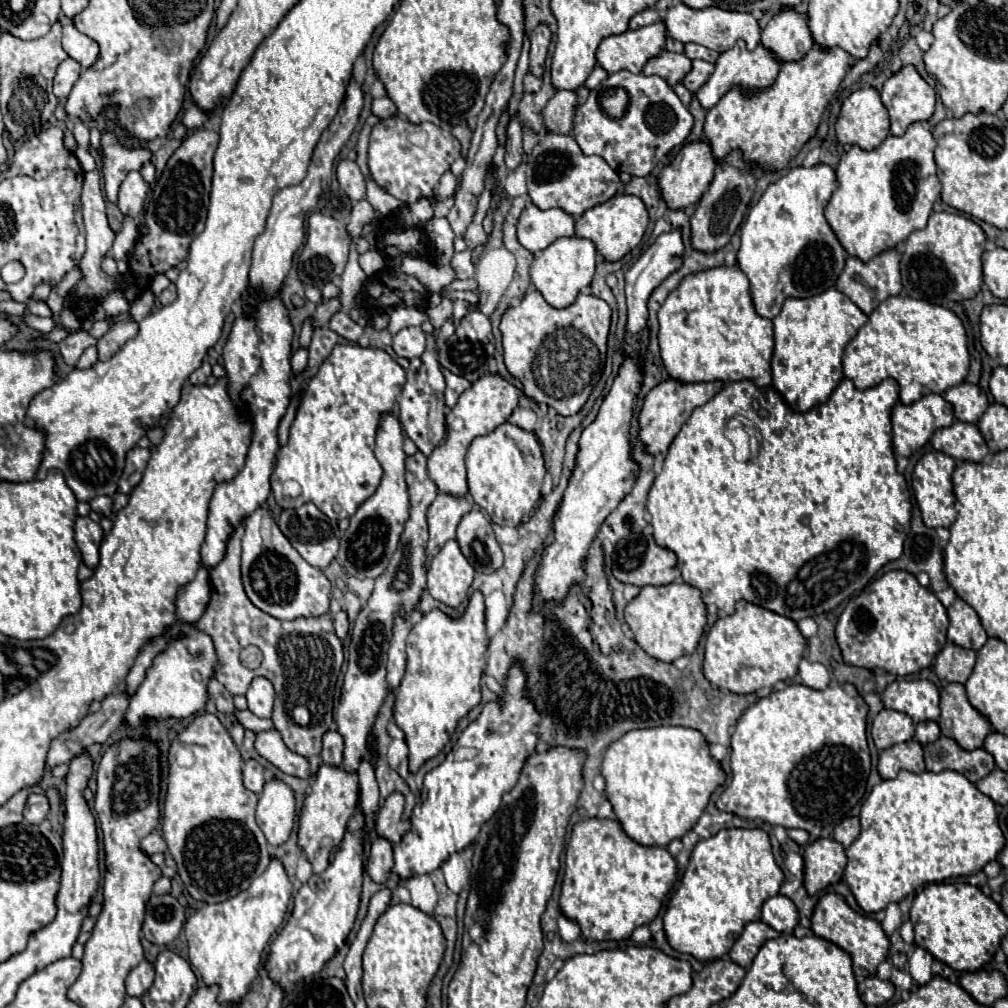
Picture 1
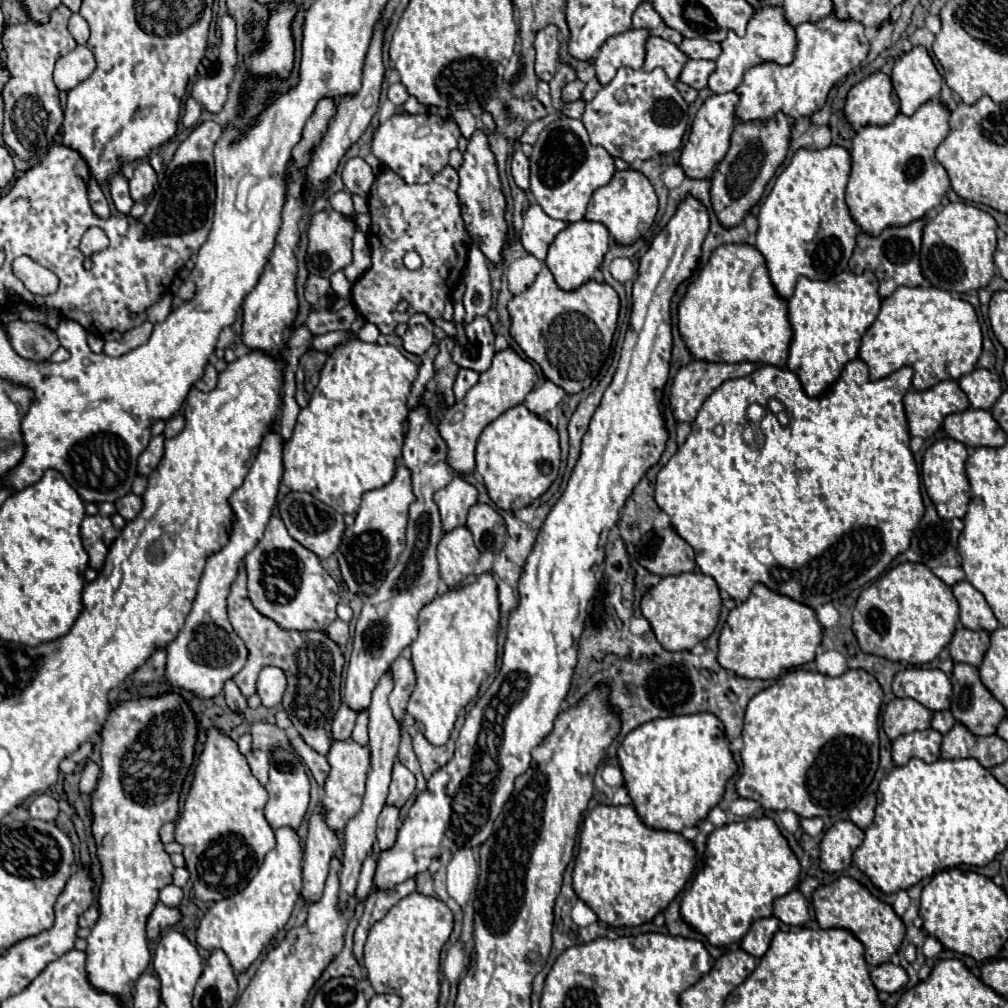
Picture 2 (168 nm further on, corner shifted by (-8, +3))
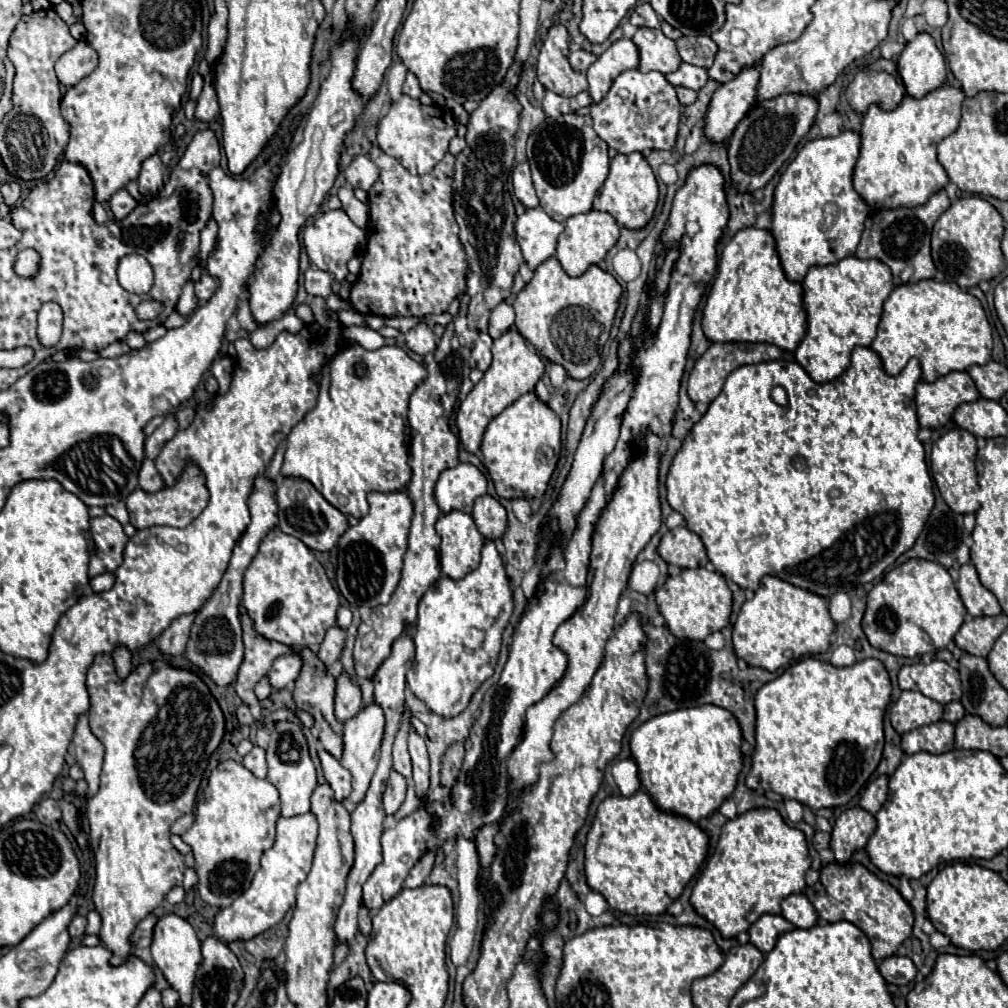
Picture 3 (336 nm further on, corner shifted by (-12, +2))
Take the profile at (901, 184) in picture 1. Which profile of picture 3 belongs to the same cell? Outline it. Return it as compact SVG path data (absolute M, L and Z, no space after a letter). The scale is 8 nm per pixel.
M941 85L921 99L905 95L891 111L885 111L879 105L867 109L861 127L861 153L853 171L853 185L871 209L923 205L931 193L949 183L949 177L937 159L937 143L959 127L963 99L965 95L961 89Z

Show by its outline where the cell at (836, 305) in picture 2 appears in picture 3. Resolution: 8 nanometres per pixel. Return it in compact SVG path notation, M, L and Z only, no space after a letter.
M845 257L835 265L811 267L803 279L803 303L807 311L807 335L795 351L795 359L817 383L839 377L857 345L869 347L875 339L883 303L893 291L891 269L879 259Z

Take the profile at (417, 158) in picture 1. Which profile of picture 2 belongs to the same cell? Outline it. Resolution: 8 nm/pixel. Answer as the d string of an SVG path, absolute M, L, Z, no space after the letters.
M391 116L379 126L371 148L373 154L381 160L381 164L401 176L405 184L427 184L447 166L449 152L457 148L459 138L459 126L451 116Z

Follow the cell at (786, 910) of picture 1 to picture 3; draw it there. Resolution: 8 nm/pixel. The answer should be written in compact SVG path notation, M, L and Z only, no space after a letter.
M803 893L789 895L781 903L781 915L787 921L791 921L795 927L801 927L801 929L809 929L809 927L817 925L817 921L819 921L813 905L809 903L809 899Z

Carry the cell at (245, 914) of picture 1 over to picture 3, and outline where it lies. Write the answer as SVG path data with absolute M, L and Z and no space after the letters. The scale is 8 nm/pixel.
M309 811L295 817L279 817L277 819L277 833L275 843L261 855L261 867L255 873L251 887L233 901L233 905L225 907L215 917L215 935L221 941L237 941L237 939L251 939L269 927L277 925L283 915L295 905L297 885L307 877L313 861L317 841L317 817Z

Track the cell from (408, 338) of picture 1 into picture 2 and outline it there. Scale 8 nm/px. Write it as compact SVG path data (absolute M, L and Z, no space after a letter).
M415 324L415 326L409 326L407 332L403 334L403 348L411 354L417 354L417 356L423 356L425 350L435 342L435 336L429 328L425 328L423 324Z

